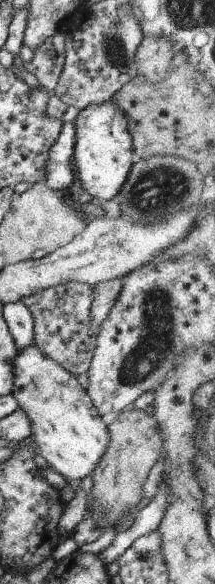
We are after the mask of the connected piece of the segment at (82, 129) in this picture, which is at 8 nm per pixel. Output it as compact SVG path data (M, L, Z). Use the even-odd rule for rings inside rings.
M108 100L96 105L87 105L79 110L72 123L75 133L73 145L75 175L78 175L76 187L81 187L92 195L95 203L112 199L124 183L135 160L124 112L117 110L116 104Z

